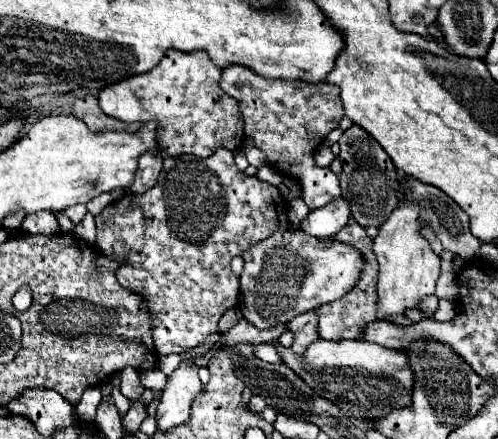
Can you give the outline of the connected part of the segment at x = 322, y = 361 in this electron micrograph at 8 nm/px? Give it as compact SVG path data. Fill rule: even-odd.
M313 341L301 359L293 353L293 349L275 343L275 349L281 361L293 369L315 393L327 397L331 403L339 405L343 413L353 419L367 421L385 417L395 409L403 409L411 403L413 389L413 373L407 365L407 355L397 349L387 349L367 341Z

